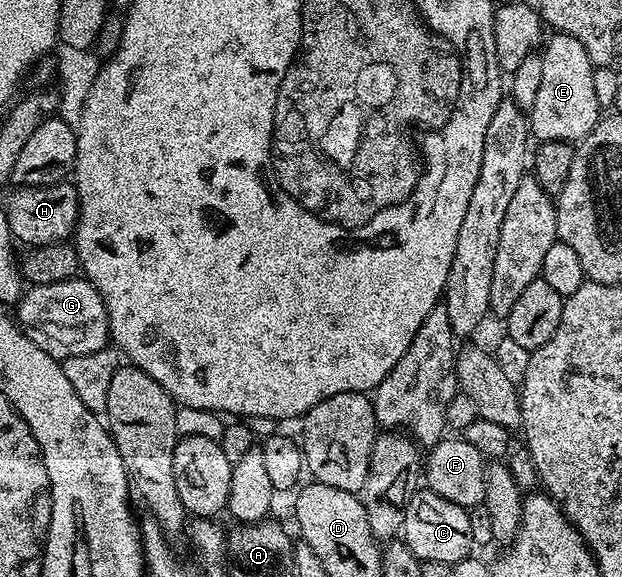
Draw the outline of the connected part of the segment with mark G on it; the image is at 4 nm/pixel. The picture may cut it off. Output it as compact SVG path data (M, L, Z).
M82 276L70 281L31 285L17 302L17 324L24 333L60 363L70 356L88 355L108 348L111 328L101 295Z

